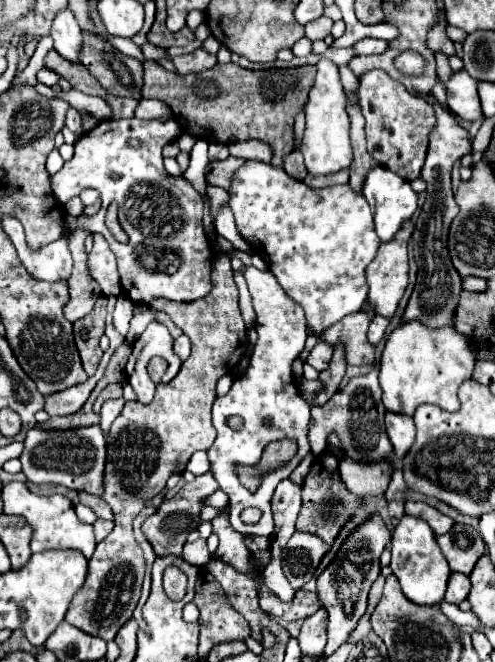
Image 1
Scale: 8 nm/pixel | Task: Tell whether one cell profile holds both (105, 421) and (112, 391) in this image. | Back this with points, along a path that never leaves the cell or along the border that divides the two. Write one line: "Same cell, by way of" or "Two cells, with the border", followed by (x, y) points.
Two cells, with the border (99, 414), (102, 405), (106, 401), (109, 401), (110, 399), (117, 399), (123, 397)

